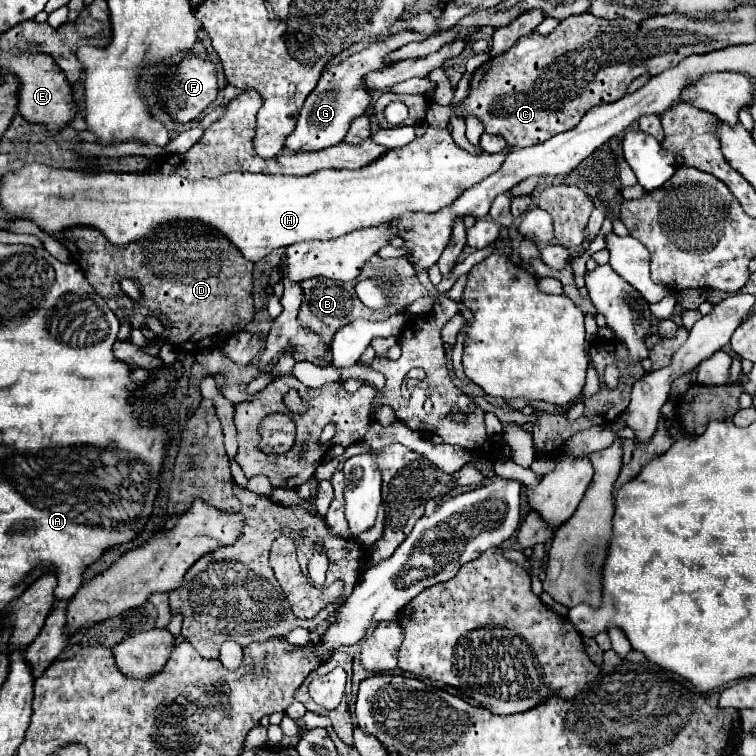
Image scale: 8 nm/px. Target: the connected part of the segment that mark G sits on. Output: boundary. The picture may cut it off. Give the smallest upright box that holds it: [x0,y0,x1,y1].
[285,29,429,151]

